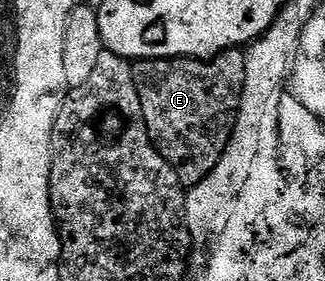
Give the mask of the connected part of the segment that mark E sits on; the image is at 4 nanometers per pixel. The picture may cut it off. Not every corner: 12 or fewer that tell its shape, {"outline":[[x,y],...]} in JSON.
{"outline":[[245,52],[135,60],[149,141],[182,185],[233,137]]}

